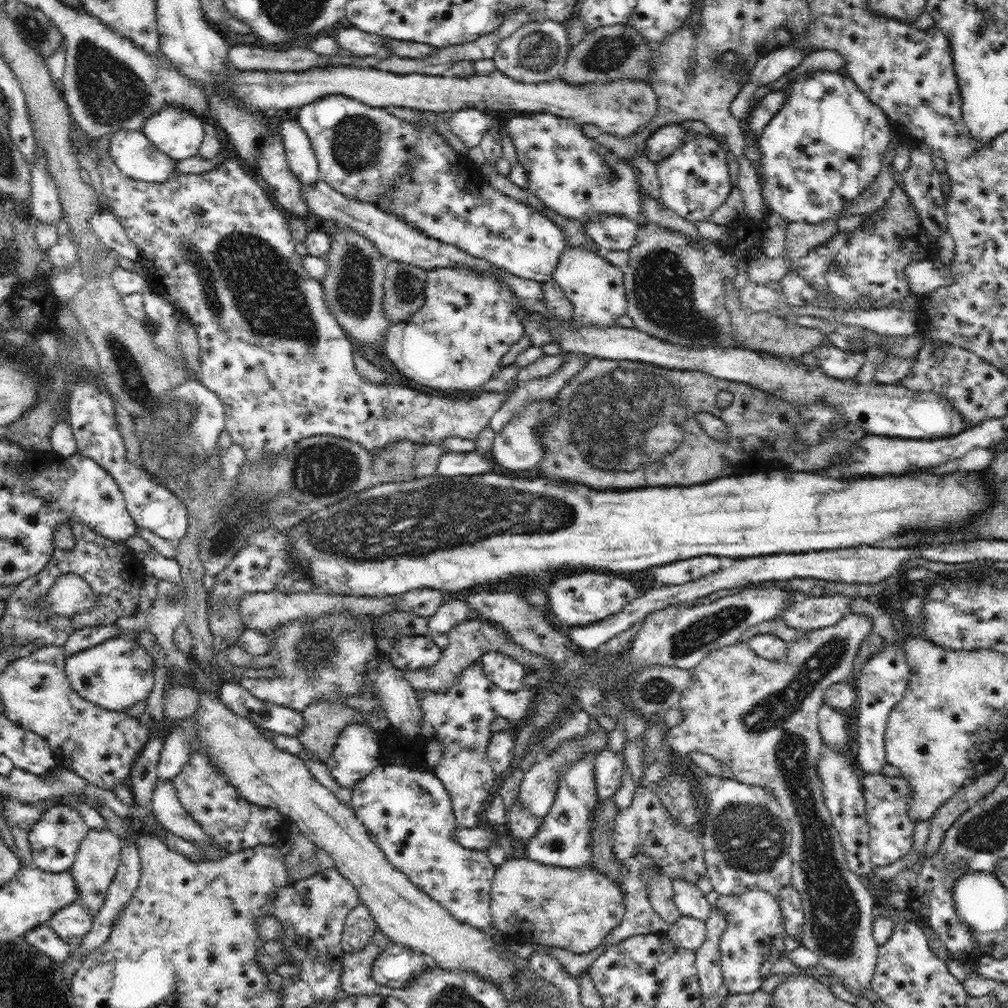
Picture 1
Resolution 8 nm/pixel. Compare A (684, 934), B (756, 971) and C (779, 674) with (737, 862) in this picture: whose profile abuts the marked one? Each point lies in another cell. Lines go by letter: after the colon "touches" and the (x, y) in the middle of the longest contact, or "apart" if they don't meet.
A: apart
B: touches (767, 892)
C: touches (787, 848)

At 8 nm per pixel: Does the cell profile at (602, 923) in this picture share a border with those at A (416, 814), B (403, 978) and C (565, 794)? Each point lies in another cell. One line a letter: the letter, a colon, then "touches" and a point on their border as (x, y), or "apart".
A: touches (489, 897)
B: apart
C: touches (554, 866)

